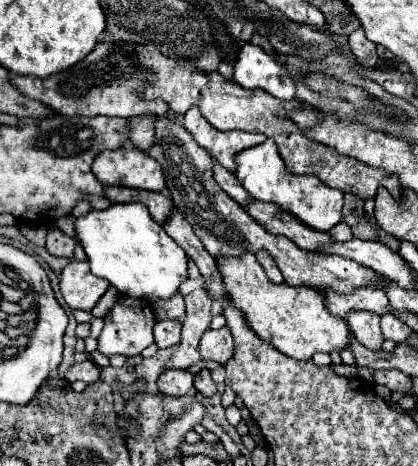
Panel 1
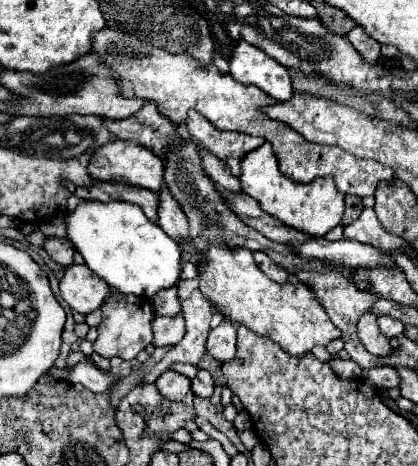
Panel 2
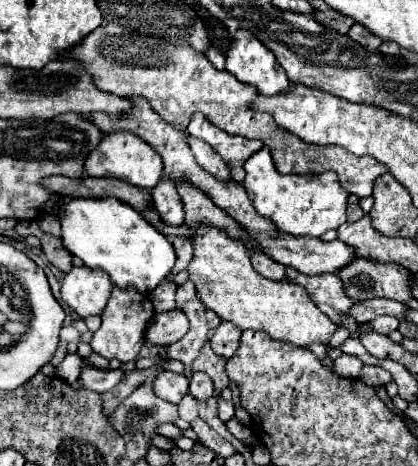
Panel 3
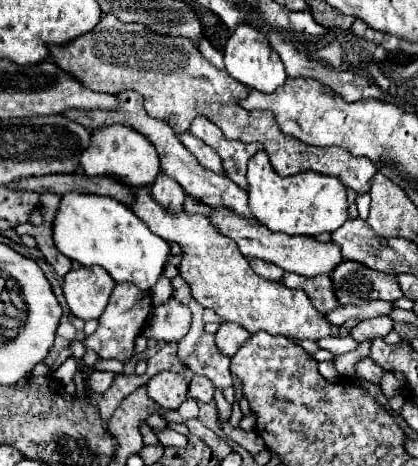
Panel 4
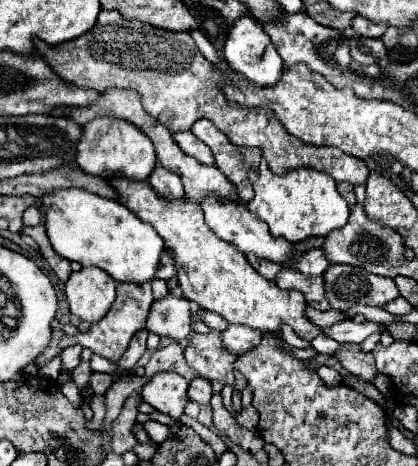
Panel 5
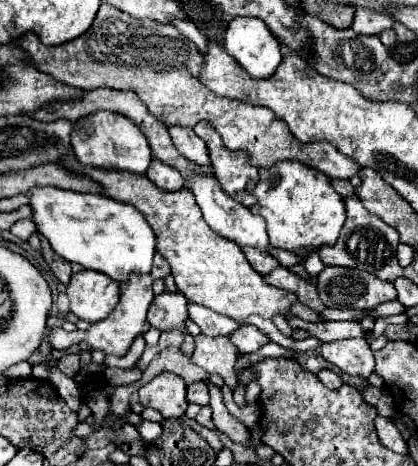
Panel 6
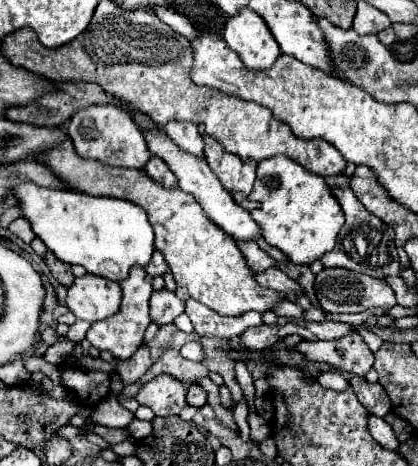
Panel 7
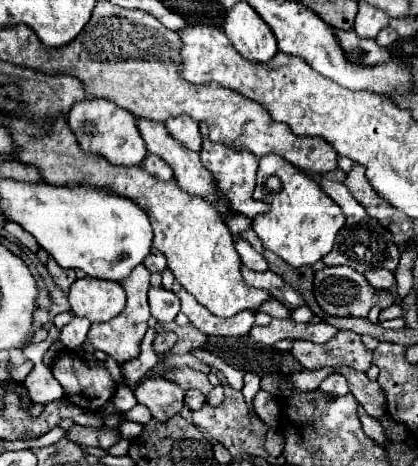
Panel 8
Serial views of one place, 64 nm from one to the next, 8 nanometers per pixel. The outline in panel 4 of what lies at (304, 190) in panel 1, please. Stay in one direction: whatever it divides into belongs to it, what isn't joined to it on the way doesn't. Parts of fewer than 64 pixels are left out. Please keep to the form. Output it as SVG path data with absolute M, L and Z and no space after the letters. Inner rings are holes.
M264 150L256 152L248 162L248 206L252 214L268 226L272 232L286 232L290 236L304 234L316 236L322 232L334 232L348 218L346 186L336 176L300 172L296 176L278 176Z

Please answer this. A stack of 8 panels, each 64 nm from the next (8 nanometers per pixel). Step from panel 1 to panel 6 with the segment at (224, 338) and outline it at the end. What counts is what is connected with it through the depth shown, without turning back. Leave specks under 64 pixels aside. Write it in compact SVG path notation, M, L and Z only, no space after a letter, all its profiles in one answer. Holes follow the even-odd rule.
M244 324L244 326L236 328L228 338L230 338L230 342L238 348L240 354L256 352L256 350L260 350L264 344L270 342L264 332L260 332L256 326L250 326L250 324Z

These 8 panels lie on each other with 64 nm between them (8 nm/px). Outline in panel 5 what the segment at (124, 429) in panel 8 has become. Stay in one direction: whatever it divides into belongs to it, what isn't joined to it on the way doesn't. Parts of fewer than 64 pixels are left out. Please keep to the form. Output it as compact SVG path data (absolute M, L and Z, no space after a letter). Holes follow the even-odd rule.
M150 420L150 422L146 422L146 424L144 424L144 428L146 428L146 432L150 434L150 438L152 438L156 444L160 444L160 442L166 442L166 440L170 438L168 426L162 426L160 422L154 422L154 420Z

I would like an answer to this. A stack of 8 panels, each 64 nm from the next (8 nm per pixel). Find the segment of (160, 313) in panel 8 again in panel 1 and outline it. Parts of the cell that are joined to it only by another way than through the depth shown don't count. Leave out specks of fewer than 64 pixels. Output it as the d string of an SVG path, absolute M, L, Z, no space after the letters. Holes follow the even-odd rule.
M178 320L156 322L156 326L154 326L154 338L156 338L158 348L176 346L180 342L180 328L182 328L182 324Z

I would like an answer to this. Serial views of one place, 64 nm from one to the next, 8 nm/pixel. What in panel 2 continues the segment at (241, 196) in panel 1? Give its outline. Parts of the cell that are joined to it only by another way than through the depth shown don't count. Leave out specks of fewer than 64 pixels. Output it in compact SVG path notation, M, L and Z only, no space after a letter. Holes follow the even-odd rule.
M200 148L200 156L202 156L202 164L204 164L204 170L208 172L208 176L220 184L224 190L228 190L230 194L238 194L242 188L240 188L240 180L222 164L222 160L218 160L216 156L212 156L206 148Z

